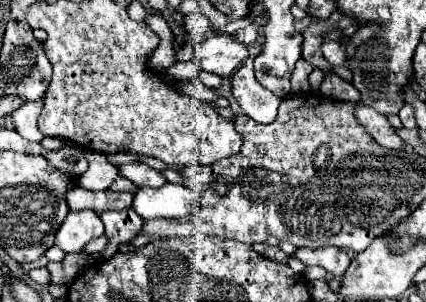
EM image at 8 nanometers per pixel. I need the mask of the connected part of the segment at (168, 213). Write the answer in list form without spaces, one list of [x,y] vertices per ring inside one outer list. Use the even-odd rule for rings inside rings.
[[[167,182],[161,188],[139,188],[133,208],[143,220],[185,218],[197,212],[197,196],[185,186]]]

